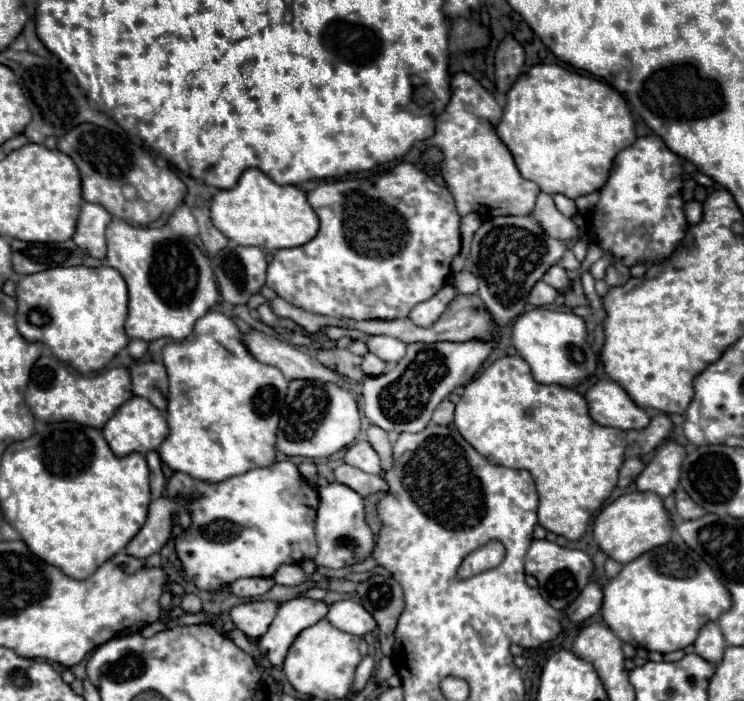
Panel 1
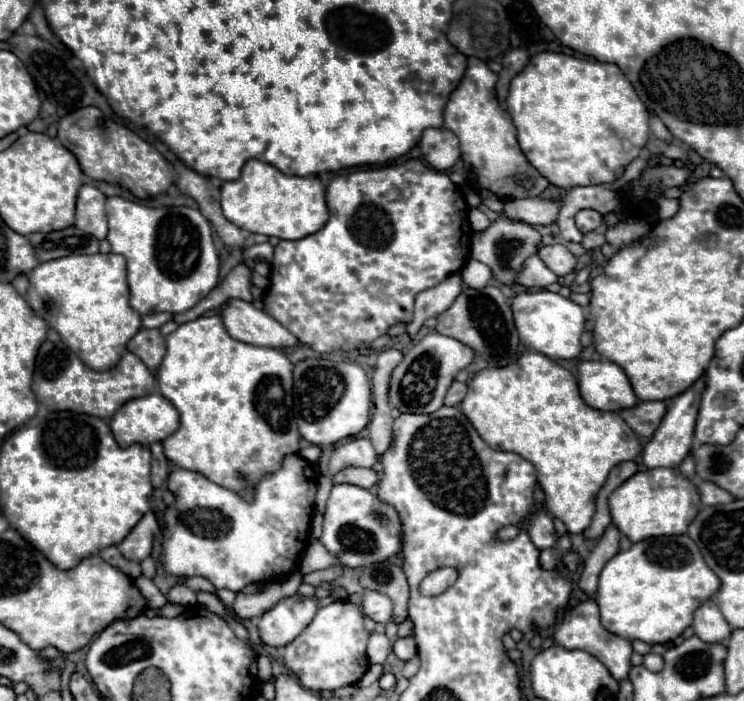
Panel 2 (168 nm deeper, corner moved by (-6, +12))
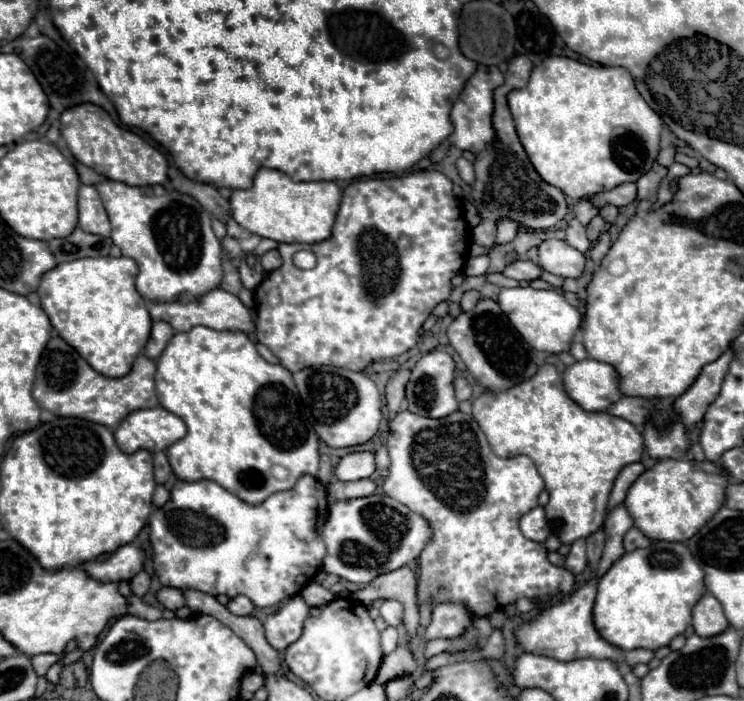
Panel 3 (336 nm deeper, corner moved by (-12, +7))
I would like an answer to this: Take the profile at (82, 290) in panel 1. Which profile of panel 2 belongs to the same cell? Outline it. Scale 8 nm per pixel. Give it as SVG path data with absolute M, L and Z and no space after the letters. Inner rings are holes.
M70 254L62 260L48 260L36 266L30 274L28 304L54 328L62 342L80 356L80 360L106 372L126 354L128 340L140 330L140 314L130 308L126 282L126 258L120 254Z

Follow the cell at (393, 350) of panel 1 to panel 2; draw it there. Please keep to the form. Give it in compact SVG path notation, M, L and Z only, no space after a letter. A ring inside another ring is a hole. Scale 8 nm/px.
M450 274L442 284L428 288L416 296L416 308L414 308L414 318L406 326L406 332L414 338L416 332L422 328L422 324L432 318L442 314L450 304L456 300L456 296L462 292L462 278L460 274Z

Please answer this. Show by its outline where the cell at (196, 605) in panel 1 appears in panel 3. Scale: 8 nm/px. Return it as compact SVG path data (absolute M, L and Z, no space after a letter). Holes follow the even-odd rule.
M162 587L156 597L158 597L158 601L160 601L166 609L170 609L170 611L176 611L176 609L180 609L180 607L186 605L186 597L184 597L184 593L182 593L180 589Z

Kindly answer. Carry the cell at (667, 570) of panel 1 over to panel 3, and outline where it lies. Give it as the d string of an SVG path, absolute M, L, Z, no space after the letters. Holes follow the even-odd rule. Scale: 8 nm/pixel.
M654 541L646 549L624 553L600 579L594 603L598 633L622 651L666 647L692 623L692 609L706 593L704 571L684 543Z

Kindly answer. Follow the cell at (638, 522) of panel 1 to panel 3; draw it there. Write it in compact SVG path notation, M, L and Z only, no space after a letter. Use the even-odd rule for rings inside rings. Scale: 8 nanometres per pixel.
M666 459L658 461L652 469L644 471L628 489L628 495L624 499L624 505L634 519L634 525L652 541L688 541L692 535L696 535L712 517L714 513L724 505L724 485L728 485L728 477L720 473L720 467L712 461L674 461Z

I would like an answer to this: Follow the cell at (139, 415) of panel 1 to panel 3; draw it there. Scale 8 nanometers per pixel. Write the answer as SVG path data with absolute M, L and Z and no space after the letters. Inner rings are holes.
M164 407L138 409L130 413L114 431L116 443L124 453L146 449L164 451L186 435L186 423Z

